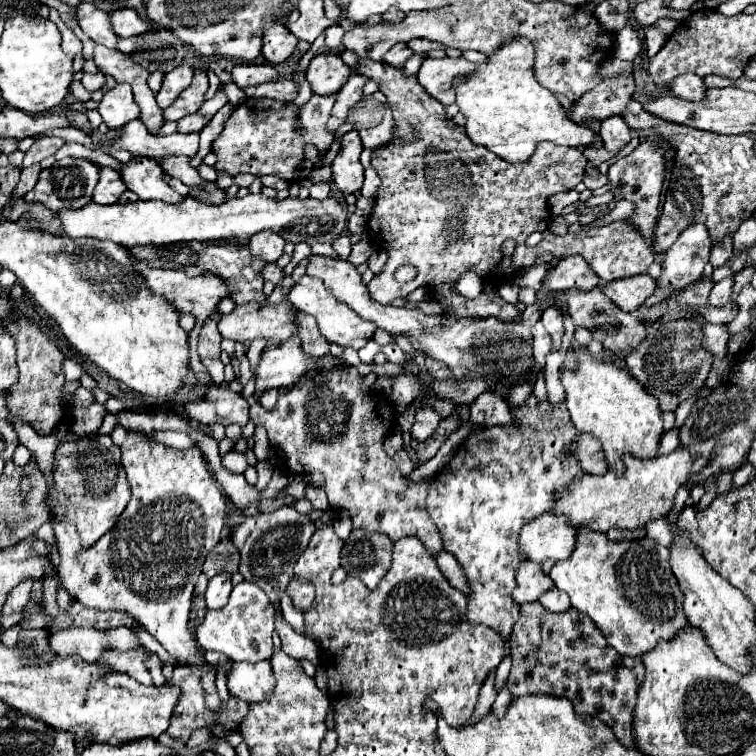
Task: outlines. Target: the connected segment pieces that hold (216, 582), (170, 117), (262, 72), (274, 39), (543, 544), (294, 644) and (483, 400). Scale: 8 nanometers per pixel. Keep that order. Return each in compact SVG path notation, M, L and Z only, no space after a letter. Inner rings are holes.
M220 573L220 575L212 577L210 583L208 583L208 589L206 589L206 605L208 605L208 609L224 607L228 603L230 591L232 591L230 573Z
M196 67L190 87L176 99L176 103L172 107L168 107L164 111L164 119L166 121L178 121L178 119L198 111L204 103L206 91L208 91L208 71Z
M240 63L240 65L234 65L232 69L232 81L238 85L238 87L248 87L248 85L260 85L260 83L266 83L266 81L278 81L280 75L278 71L264 63L264 65L256 65L256 63Z
M268 23L264 25L264 47L262 55L268 63L278 65L286 61L298 45L298 39L288 31L286 25L280 23Z
M544 513L532 523L524 525L520 531L520 547L524 549L530 561L562 561L568 559L574 551L574 539L578 527L570 525L566 515Z
M276 613L276 633L282 639L282 649L286 655L292 655L292 659L298 659L298 661L308 659L314 665L318 665L318 661L320 661L318 645L310 637L296 633L284 619L280 619L278 613Z
M482 393L470 405L470 423L478 425L510 425L514 423L512 413L508 411L508 403L496 393Z

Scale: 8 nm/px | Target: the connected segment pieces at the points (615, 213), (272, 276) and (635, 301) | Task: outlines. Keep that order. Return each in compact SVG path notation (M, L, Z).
M622 199L616 203L614 210L611 211L610 214L602 217L599 220L596 220L590 225L596 225L596 226L608 225L608 223L611 223L612 221L627 218L633 213L634 209L635 205L633 203L625 199Z
M266 265L264 267L264 271L262 271L262 275L264 275L264 279L266 281L272 281L274 285L280 285L280 281L284 279L284 269L280 269L280 267L276 267L276 265Z
M638 275L638 277L624 277L610 281L604 285L602 291L622 311L632 313L654 293L654 287L656 281L650 275Z

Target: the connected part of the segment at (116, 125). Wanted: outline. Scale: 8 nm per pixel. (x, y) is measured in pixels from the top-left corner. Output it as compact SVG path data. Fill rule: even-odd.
M118 83L110 91L104 93L98 111L102 115L102 121L110 129L120 129L128 121L140 117L140 107L134 103L132 89L126 83Z

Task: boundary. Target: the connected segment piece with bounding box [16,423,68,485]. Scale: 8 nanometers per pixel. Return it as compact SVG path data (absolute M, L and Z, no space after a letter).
M20 423L20 425L16 425L16 433L18 433L20 443L30 449L32 457L36 459L38 469L44 473L46 483L50 485L50 471L54 471L54 451L56 451L58 441L68 433L68 427L60 425L56 429L56 433L48 435L48 437L40 437L40 435L36 435L34 429L30 429L28 423Z

